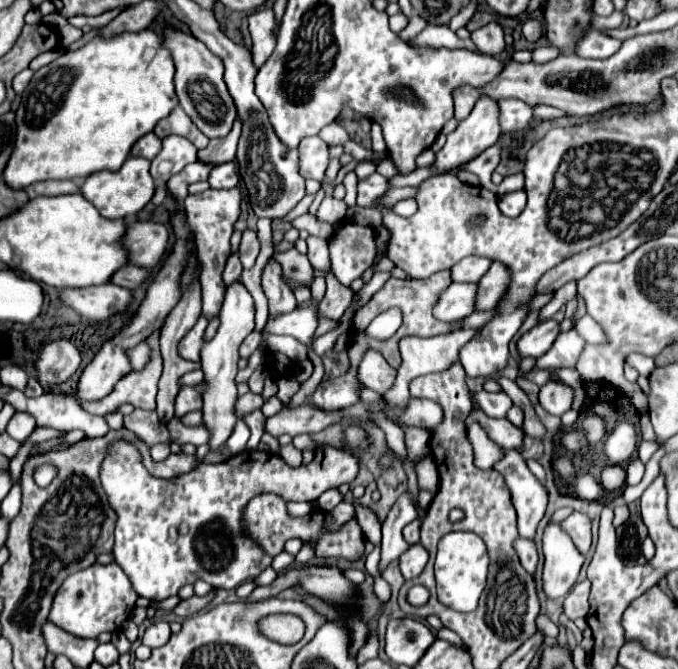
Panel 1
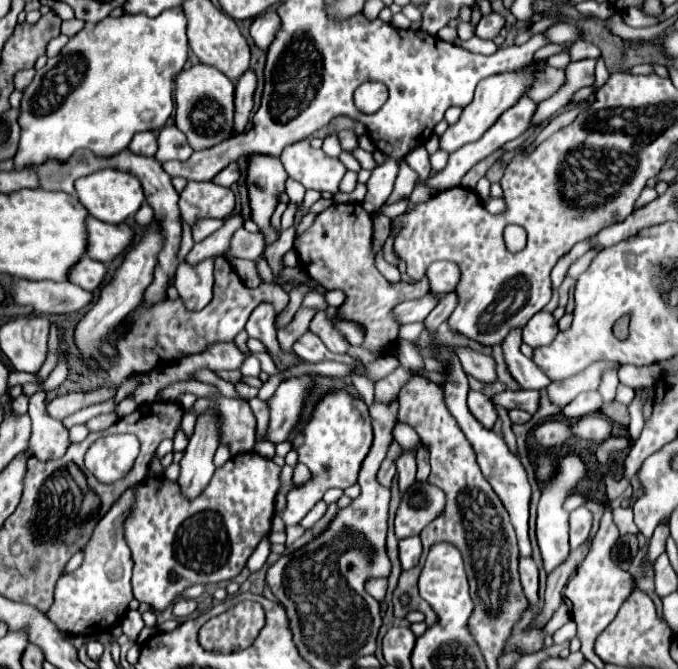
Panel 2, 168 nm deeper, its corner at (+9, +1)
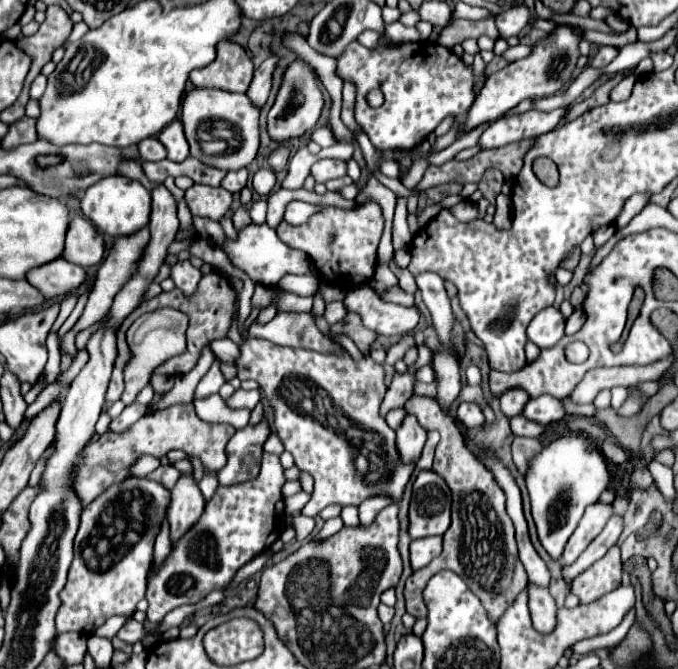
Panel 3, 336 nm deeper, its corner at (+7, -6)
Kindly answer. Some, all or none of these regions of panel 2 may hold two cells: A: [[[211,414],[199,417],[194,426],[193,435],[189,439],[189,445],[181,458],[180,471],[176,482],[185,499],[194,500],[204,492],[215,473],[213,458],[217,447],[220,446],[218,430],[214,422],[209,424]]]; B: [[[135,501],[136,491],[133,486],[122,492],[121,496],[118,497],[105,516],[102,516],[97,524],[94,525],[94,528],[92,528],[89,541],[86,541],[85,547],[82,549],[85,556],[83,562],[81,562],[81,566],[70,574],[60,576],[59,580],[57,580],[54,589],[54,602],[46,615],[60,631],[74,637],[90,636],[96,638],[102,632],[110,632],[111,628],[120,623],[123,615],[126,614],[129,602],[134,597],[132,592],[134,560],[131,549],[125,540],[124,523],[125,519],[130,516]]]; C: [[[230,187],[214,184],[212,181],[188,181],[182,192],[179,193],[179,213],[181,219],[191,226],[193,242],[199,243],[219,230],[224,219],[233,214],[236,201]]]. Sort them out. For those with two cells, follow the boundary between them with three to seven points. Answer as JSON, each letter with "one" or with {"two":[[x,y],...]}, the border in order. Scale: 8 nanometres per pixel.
{"A":"one","B":"one","C":{"two":[[223,219],[201,217],[191,226]]}}

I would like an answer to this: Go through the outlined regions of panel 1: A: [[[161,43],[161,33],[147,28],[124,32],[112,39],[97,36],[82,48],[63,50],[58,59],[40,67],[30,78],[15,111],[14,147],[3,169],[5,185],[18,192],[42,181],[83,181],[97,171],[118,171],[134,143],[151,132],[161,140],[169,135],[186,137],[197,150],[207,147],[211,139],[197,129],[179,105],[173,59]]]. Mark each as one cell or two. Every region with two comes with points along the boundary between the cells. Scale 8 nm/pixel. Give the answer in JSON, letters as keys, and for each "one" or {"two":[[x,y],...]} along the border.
{"A":{"two":[[178,105],[153,127],[153,131]]}}

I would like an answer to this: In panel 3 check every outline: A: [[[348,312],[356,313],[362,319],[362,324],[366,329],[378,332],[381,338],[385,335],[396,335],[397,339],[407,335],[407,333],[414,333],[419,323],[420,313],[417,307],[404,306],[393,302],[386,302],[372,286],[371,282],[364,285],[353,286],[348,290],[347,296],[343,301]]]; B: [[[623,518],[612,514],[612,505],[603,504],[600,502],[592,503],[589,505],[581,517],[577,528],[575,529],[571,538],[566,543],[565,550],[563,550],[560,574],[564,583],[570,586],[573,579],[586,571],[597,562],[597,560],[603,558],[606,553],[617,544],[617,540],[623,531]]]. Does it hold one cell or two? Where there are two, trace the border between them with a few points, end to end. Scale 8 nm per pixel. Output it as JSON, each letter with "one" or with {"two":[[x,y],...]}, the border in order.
{"A":"one","B":{"two":[[612,514],[574,561],[562,564]]}}

